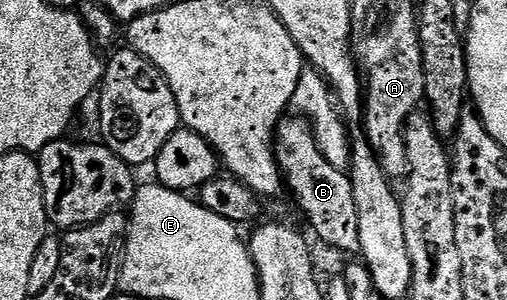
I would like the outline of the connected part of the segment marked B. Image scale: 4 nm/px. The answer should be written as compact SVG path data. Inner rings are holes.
M281 119L274 129L276 165L280 168L283 183L292 190L315 234L324 243L344 252L359 253L361 239L351 175L343 168L336 168L322 155L307 119L288 119Z

